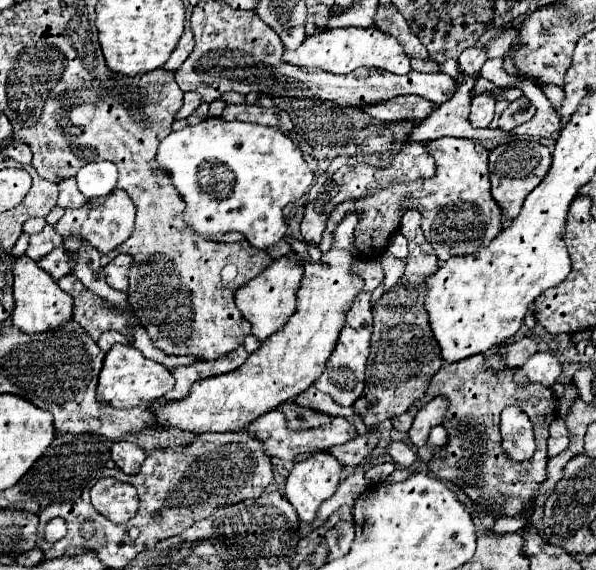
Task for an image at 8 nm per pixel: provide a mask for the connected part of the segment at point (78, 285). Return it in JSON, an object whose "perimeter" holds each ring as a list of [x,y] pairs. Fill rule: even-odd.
{"perimeter":[[[65,275],[57,281],[57,285],[69,293],[75,299],[73,305],[73,319],[97,341],[101,333],[105,331],[119,331],[129,333],[127,317],[113,309],[97,295],[93,295],[79,279],[73,279],[73,275]]]}

